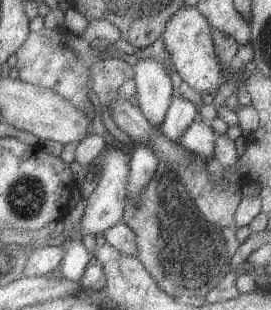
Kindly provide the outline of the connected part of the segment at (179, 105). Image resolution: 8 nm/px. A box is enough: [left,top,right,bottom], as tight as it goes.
[159,95,199,143]

